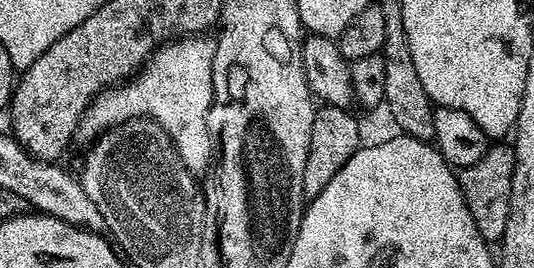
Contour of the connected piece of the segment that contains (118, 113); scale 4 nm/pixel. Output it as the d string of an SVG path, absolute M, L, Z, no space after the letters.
M207 35L181 37L178 41L160 45L134 77L122 82L118 87L103 90L91 100L91 105L79 120L75 141L91 143L99 134L106 133L114 125L138 117L148 117L151 121L156 121L173 139L187 168L196 175L202 174L213 161L207 116L215 94L213 91L215 41L209 38Z

